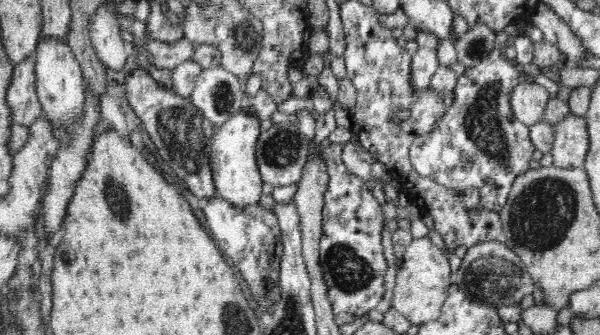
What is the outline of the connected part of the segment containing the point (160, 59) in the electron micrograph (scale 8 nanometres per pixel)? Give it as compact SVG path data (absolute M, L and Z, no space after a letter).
M148 36L142 40L151 65L158 69L173 70L179 63L191 59L196 46L186 37L182 37L174 43L162 43L152 40Z

